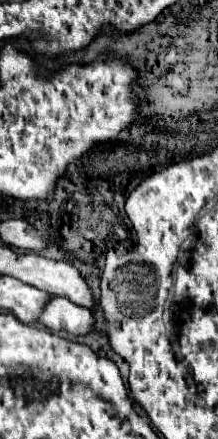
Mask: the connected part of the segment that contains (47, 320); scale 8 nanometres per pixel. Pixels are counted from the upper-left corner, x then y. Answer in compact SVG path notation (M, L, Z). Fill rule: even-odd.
M51 297L41 313L41 325L51 331L67 331L71 335L89 335L95 329L95 319L89 309L79 309L65 297Z

